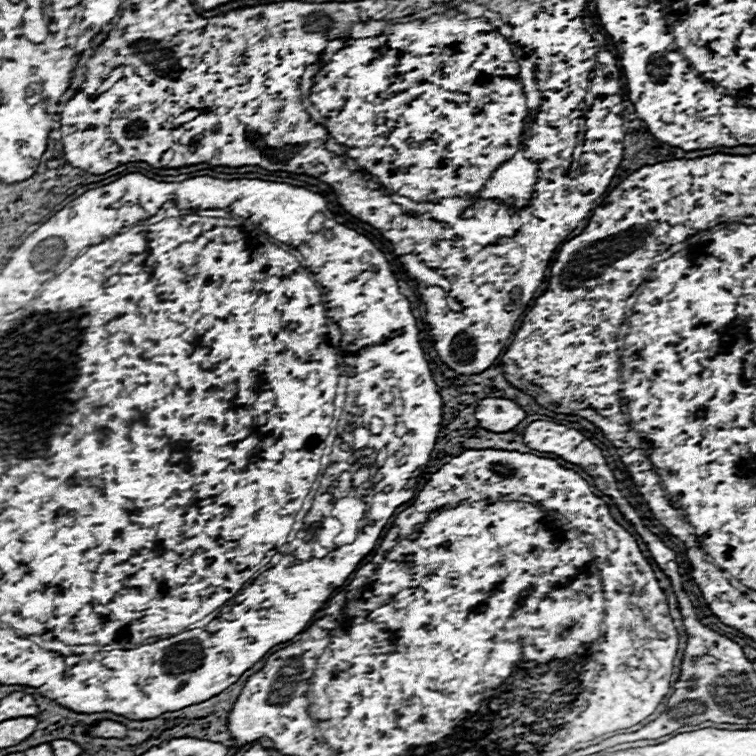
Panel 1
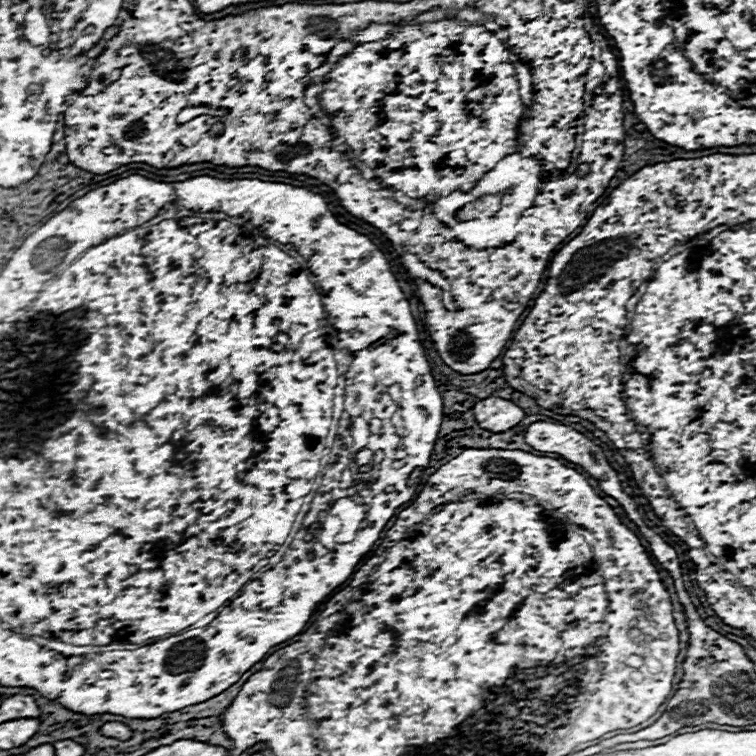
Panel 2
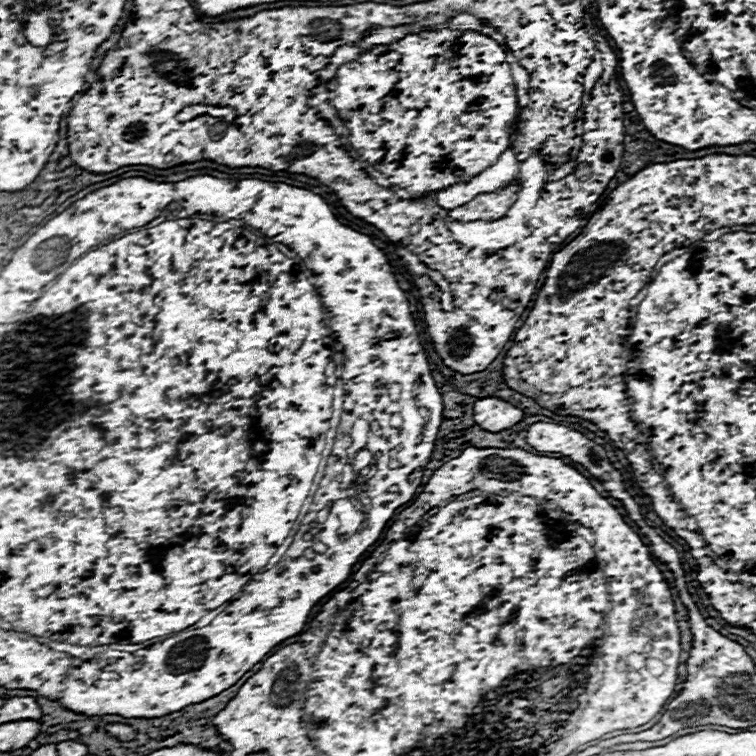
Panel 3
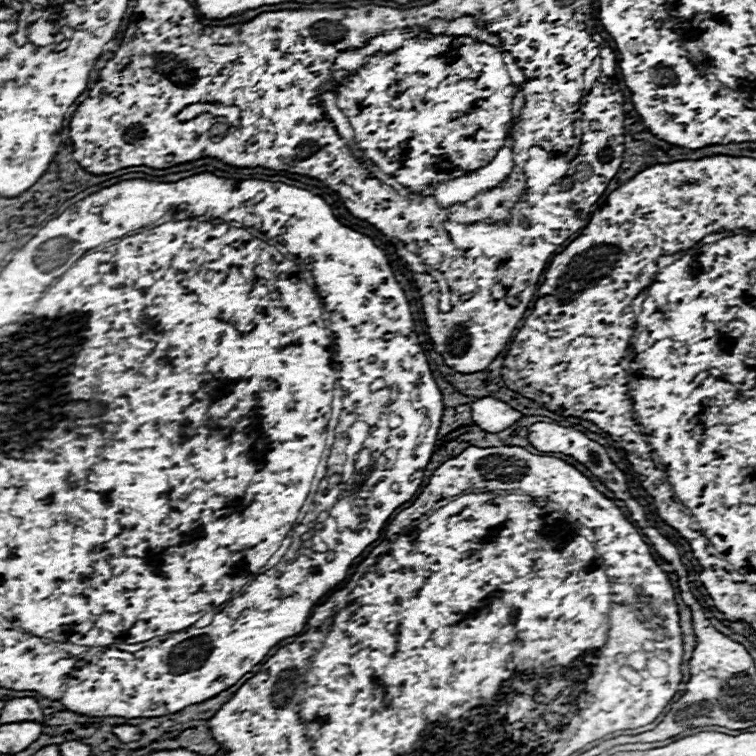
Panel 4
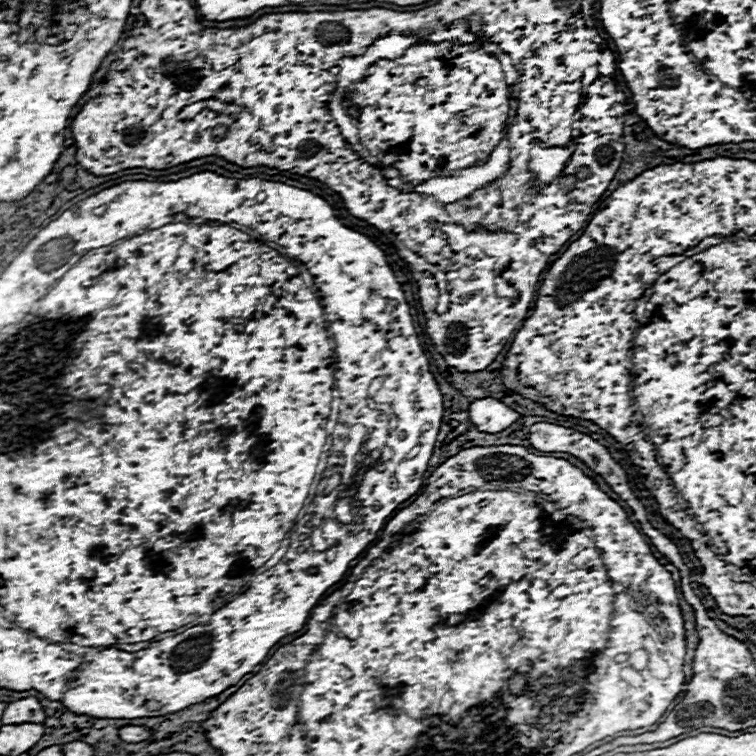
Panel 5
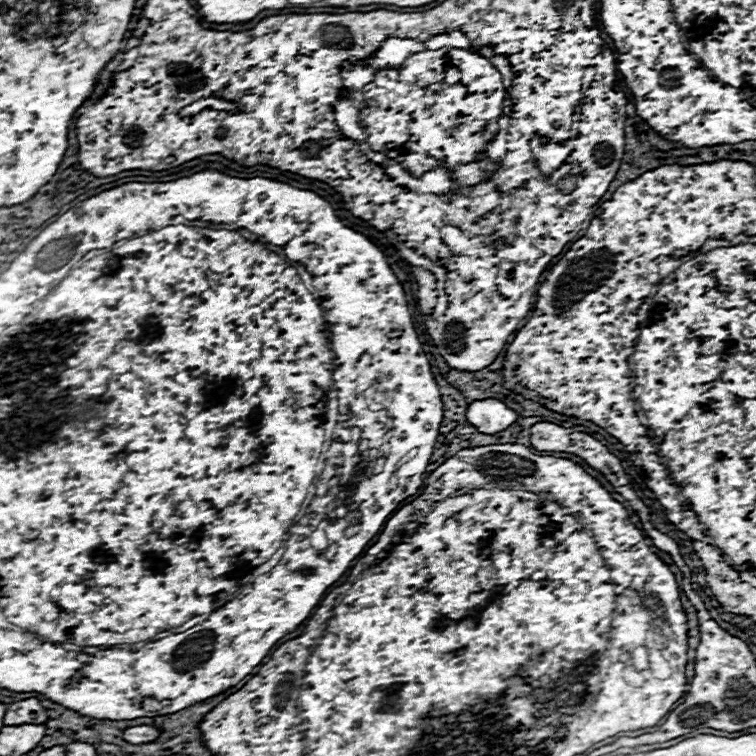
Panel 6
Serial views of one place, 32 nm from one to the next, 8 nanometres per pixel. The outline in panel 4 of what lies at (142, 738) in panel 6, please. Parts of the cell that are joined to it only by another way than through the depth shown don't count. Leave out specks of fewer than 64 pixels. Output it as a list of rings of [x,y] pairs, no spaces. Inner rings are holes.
[[[116,726],[114,734],[122,740],[122,742],[130,742],[130,740],[140,740],[142,738],[142,730],[138,726]]]

